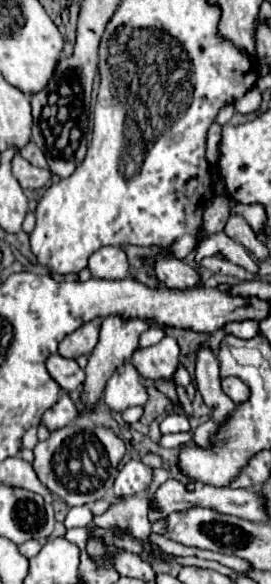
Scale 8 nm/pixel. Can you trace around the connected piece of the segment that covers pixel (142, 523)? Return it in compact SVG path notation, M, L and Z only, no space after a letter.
M153 470L153 482L149 484L149 488L129 500L123 500L121 504L113 504L107 512L103 512L101 516L93 518L93 526L101 526L101 528L111 528L111 526L123 526L129 528L131 534L141 540L143 544L143 552L141 552L141 560L149 560L149 536L151 536L151 522L147 518L149 512L149 498L155 494L155 490L165 484L169 480L169 472L167 470Z

